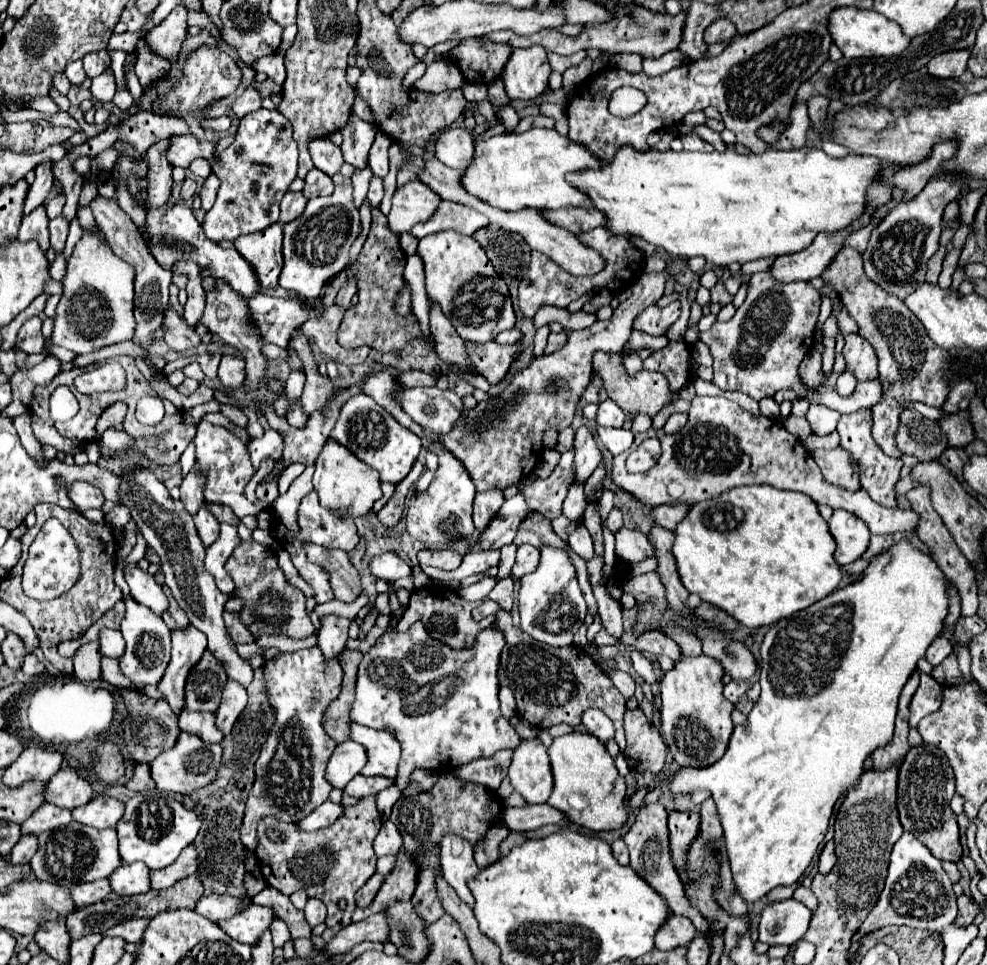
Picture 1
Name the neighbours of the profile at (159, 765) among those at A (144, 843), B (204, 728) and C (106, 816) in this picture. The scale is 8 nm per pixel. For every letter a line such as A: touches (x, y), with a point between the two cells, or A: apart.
A: touches (167, 792)
B: touches (199, 737)
C: apart

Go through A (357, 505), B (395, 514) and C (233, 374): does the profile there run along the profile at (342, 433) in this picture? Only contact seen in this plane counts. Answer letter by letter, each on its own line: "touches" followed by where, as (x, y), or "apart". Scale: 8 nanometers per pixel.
A: touches (357, 457)
B: touches (408, 473)
C: apart

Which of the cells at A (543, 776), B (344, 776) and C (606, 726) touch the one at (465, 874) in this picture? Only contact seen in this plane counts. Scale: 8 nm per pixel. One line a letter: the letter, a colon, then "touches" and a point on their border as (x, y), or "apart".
A: apart
B: apart
C: apart

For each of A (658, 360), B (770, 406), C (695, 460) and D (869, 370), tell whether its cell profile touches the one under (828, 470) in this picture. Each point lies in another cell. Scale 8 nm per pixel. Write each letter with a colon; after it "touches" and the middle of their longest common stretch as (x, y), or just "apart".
A: apart
B: apart
C: touches (828, 481)
D: apart

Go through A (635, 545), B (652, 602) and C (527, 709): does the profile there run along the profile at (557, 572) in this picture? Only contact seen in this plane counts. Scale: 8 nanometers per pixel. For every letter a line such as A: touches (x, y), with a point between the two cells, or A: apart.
A: apart
B: apart
C: touches (541, 641)

